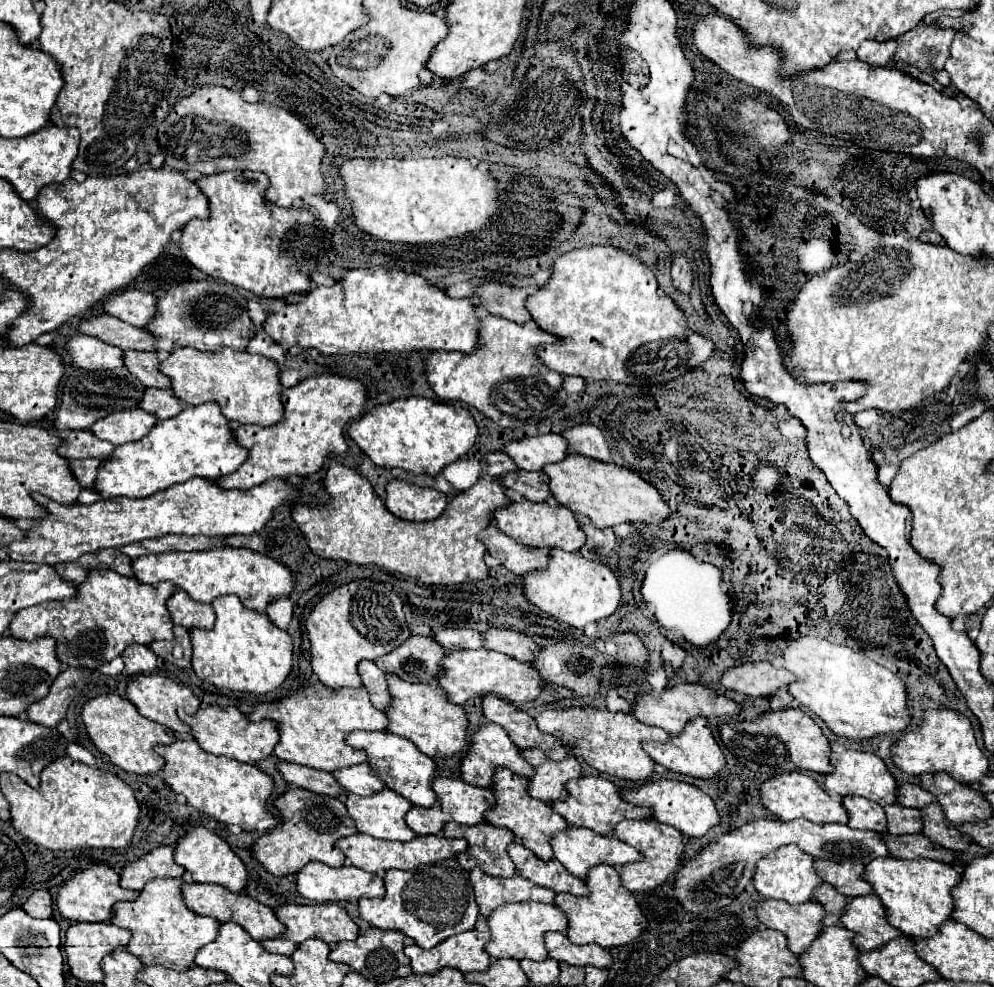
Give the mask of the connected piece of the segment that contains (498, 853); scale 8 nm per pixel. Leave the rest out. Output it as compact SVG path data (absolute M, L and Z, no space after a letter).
M458 823L444 825L444 837L464 837L468 851L458 855L458 863L464 869L480 867L496 877L512 877L518 873L514 861L508 855L508 845L516 841L512 831L480 823L476 827L460 827Z

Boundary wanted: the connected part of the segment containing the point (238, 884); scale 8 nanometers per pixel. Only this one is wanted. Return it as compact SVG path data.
M204 827L192 829L186 837L182 837L178 841L174 859L178 865L182 865L186 871L190 871L190 875L196 883L216 883L216 885L226 887L232 893L240 893L248 883L248 869L242 863L242 859L232 851L232 847L222 837L214 835L212 831L208 831Z

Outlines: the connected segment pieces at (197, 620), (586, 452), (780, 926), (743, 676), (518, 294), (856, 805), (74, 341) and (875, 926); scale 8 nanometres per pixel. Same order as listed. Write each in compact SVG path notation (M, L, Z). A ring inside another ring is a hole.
M182 589L172 595L172 599L168 601L168 609L172 611L172 621L186 629L210 629L216 623L216 613L212 605L204 605L200 601L190 599L190 595Z
M574 425L572 429L566 429L562 433L572 451L578 453L578 455L584 455L584 457L592 457L592 459L598 459L598 461L612 461L612 453L610 453L610 445L604 437L604 433L594 427L594 425Z
M766 899L758 905L756 913L766 927L786 933L788 947L796 955L806 951L824 927L824 907L818 901L790 905L786 901Z
M758 661L728 669L722 677L722 685L750 697L772 697L778 689L794 683L794 679L790 671L778 669L768 661Z
M486 283L482 291L478 293L480 303L486 311L492 315L504 317L514 323L530 323L532 315L524 307L524 301L528 299L528 293L524 289L506 285L506 283Z
M844 797L842 805L850 815L848 825L852 829L872 829L872 831L886 833L888 819L884 809L878 803L868 801L864 797Z
M74 335L66 349L72 355L74 365L84 369L116 369L124 367L124 351L110 343L104 343L96 337Z
M874 893L854 897L842 915L842 923L846 929L858 933L854 943L862 951L880 949L888 941L902 935L896 927L888 923L886 907L880 903L880 897L876 897Z

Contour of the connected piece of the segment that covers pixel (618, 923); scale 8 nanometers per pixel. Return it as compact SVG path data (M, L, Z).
M610 865L592 867L592 871L588 873L588 879L586 879L586 885L590 889L588 897L574 897L568 893L556 895L556 905L566 913L568 923L570 923L568 937L572 943L576 943L576 945L596 943L600 947L610 949L610 947L626 945L626 943L638 939L644 931L648 931L646 915L638 907L636 897L622 885L620 873L614 867L610 867Z

